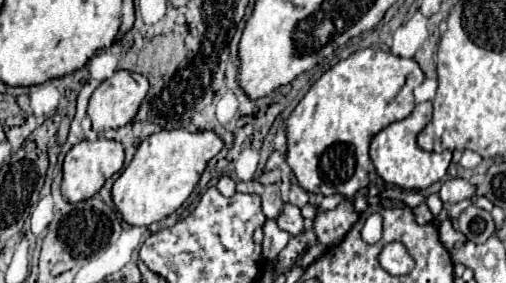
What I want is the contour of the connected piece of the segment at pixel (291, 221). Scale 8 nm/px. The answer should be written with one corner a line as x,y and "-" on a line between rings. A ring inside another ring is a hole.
284,203
282,215
278,215
276,223
278,223
280,229
288,231
290,235
298,235
298,233
304,231
304,219
300,215
300,207
290,205
290,203

